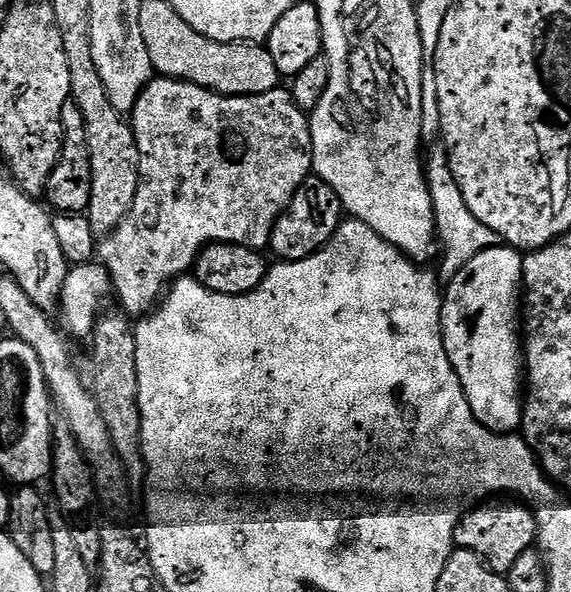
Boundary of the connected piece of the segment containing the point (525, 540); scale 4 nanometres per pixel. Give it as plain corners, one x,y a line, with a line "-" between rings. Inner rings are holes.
503,500
500,506
479,504
460,517
455,529
455,546
461,550
472,550
474,554
486,560
496,574
506,575
526,550
532,549
537,542
537,523
534,513
523,506
510,506

